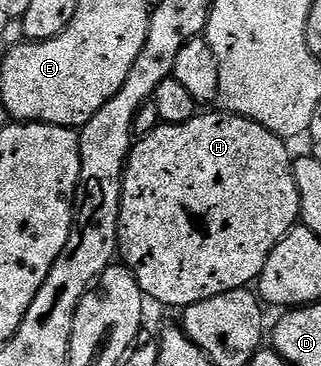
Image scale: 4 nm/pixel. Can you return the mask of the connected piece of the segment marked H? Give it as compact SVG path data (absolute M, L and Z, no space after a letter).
M213 110L202 111L182 124L161 124L151 134L140 137L129 153L129 160L125 164L125 177L121 183L121 209L117 227L120 259L125 259L122 260L124 267L132 272L142 293L150 301L158 300L159 303L178 310L184 310L190 304L203 302L207 298L215 298L215 294L227 294L236 288L252 285L261 275L271 250L275 250L278 242L295 227L301 214L301 199L293 177L293 160L289 156L288 146L285 145L288 143L245 116L235 116L224 110L209 111Z

